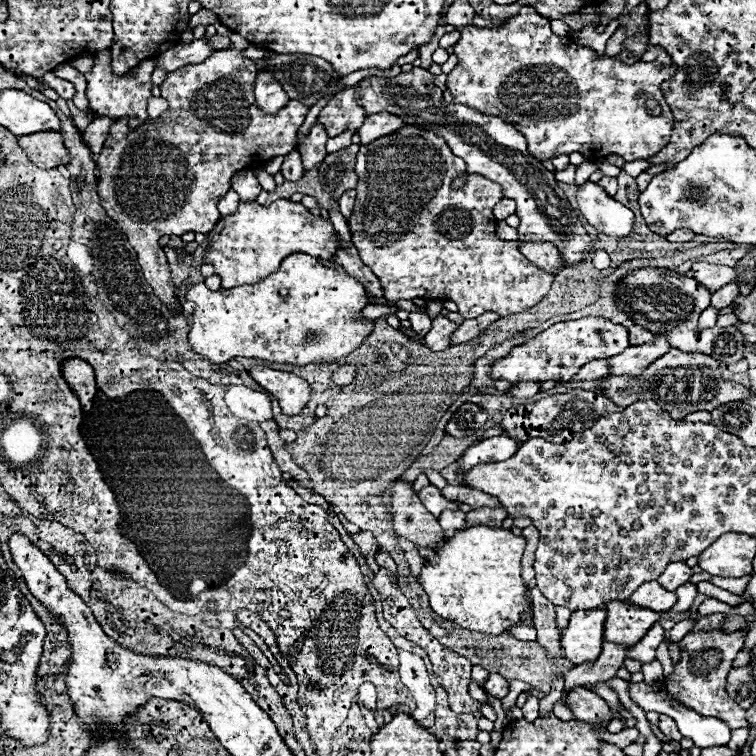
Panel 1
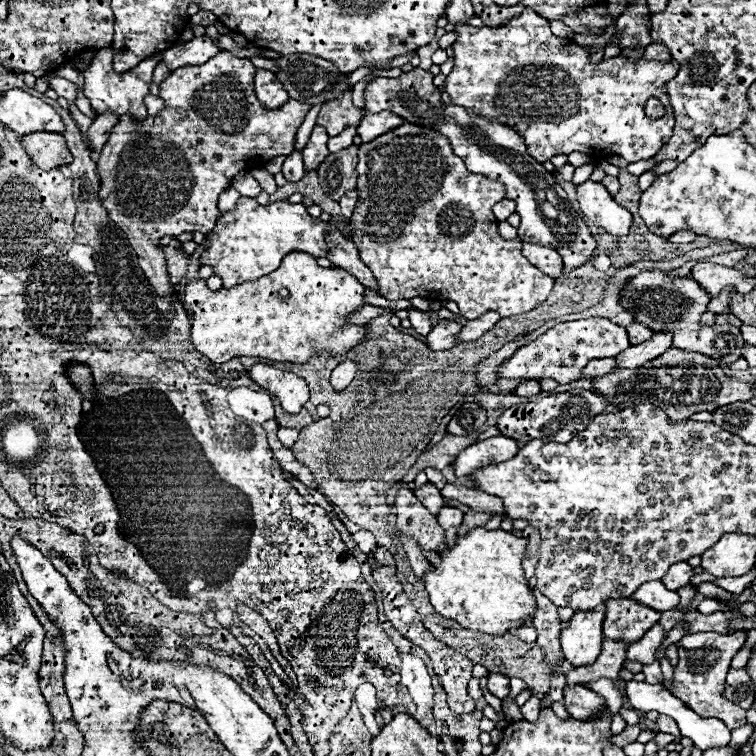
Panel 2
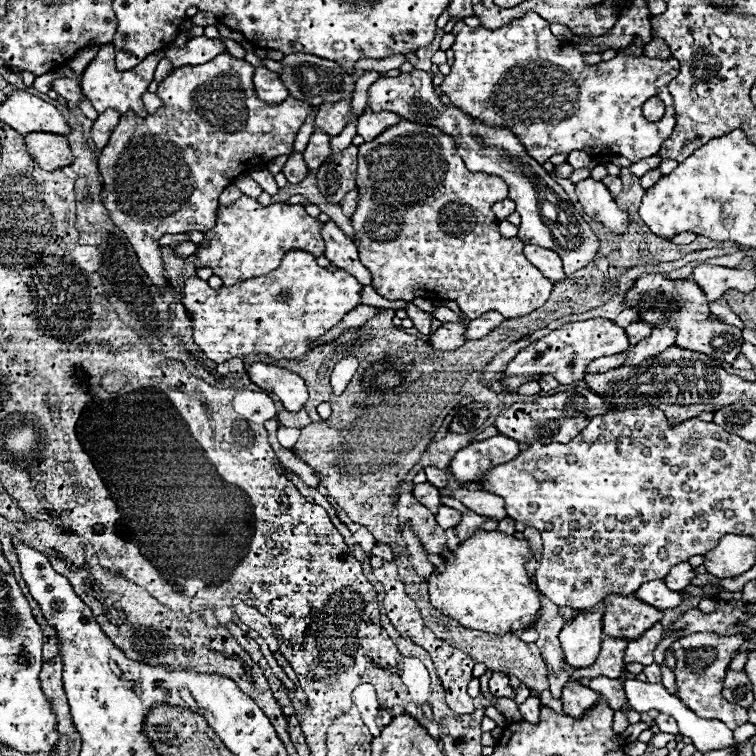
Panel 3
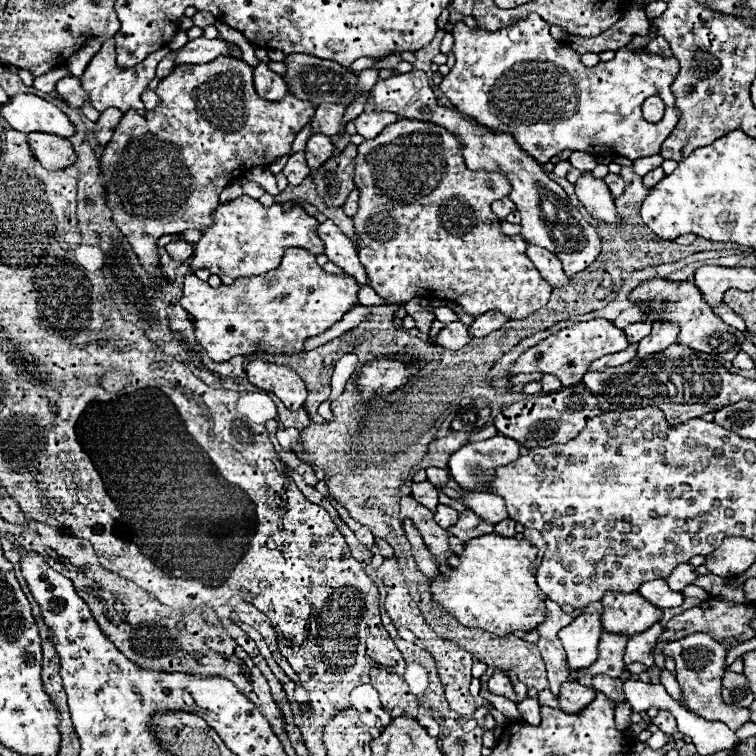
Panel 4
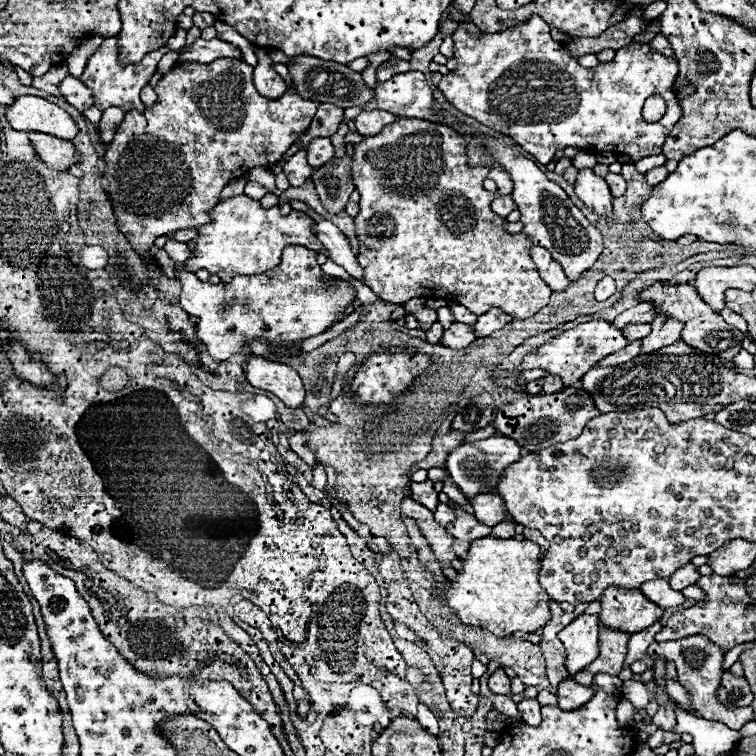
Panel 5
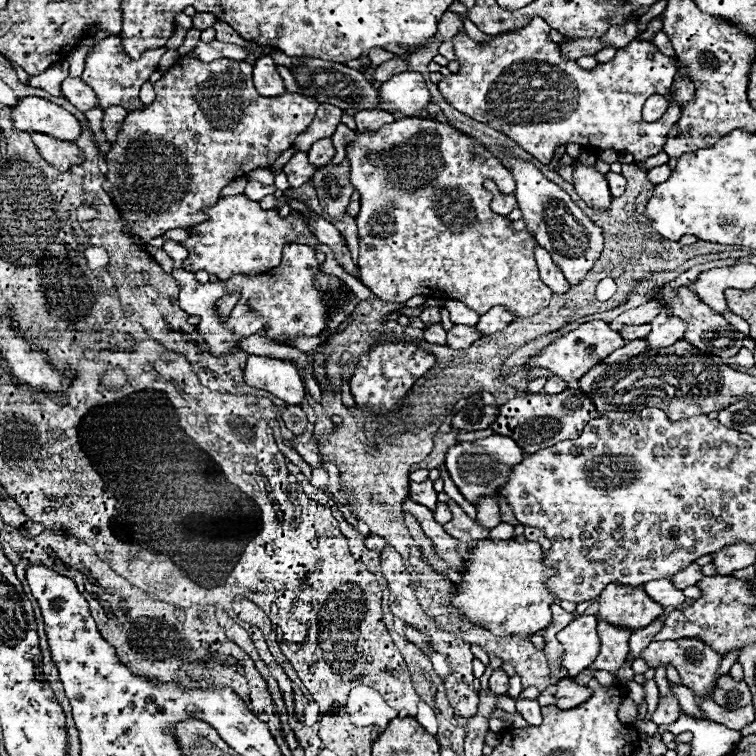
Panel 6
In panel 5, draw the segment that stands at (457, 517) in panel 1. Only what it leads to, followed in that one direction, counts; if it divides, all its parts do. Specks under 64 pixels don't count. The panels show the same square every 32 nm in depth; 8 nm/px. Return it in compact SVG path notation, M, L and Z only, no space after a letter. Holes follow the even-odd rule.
M440 504L440 506L436 508L436 512L434 512L434 518L436 518L436 522L438 522L440 526L448 526L448 522L454 522L454 520L456 520L456 514L454 514L454 510L452 510L450 506Z

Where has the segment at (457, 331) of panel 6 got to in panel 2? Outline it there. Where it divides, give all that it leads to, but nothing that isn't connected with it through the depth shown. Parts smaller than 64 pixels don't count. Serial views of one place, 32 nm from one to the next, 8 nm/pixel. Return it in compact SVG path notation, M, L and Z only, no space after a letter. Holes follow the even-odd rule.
M438 320L438 324L430 330L430 334L426 336L426 344L432 348L432 350L450 350L452 346L460 344L456 340L456 330L460 330L462 324L454 322L454 320Z

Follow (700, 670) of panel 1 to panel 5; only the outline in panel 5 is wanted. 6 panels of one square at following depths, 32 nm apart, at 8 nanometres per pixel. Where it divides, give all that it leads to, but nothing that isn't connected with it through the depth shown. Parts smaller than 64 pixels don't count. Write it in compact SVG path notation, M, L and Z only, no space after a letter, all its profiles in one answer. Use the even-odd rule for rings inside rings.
M702 634L680 638L680 640L668 640L668 642L654 642L650 646L647 655L654 660L674 660L676 670L678 670L678 682L686 688L690 696L690 706L706 720L714 722L724 722L732 730L740 730L746 722L752 720L752 708L726 708L722 702L718 702L718 688L720 688L720 678L722 678L722 660L724 660L724 650L716 646L714 642L708 642Z

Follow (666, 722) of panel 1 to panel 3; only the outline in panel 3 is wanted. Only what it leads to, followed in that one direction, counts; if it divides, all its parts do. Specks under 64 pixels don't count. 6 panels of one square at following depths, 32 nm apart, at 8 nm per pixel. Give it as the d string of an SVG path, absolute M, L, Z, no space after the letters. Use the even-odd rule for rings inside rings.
M660 714L656 720L654 720L660 728L660 732L668 732L668 734L680 734L678 732L678 726L676 726L676 720L672 716L666 716L666 714Z

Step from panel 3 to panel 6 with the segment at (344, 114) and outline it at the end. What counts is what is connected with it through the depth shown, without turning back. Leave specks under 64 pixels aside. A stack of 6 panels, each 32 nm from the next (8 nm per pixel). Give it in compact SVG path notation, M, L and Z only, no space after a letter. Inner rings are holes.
M320 104L318 112L312 120L312 124L296 138L294 146L298 148L298 152L306 152L308 146L312 146L312 142L320 140L320 138L330 138L336 132L336 126L342 120L342 110L332 106L332 104Z

